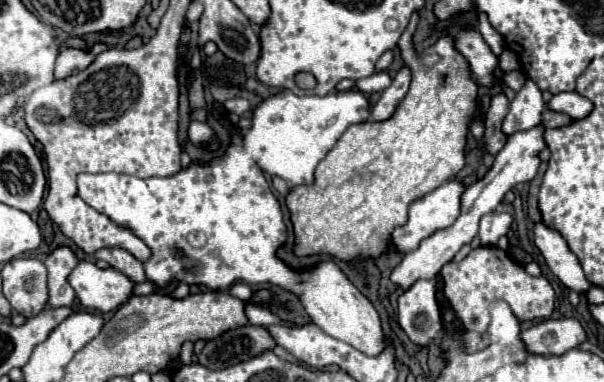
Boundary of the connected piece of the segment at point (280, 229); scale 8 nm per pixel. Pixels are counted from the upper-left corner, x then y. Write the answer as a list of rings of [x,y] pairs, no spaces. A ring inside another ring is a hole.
[[[232,137],[232,143],[224,157],[212,159],[210,165],[190,165],[172,177],[150,177],[138,179],[120,173],[98,173],[78,175],[78,195],[96,211],[108,215],[114,223],[132,229],[152,251],[150,259],[144,263],[146,277],[158,287],[164,287],[172,279],[182,283],[206,285],[214,291],[226,291],[234,283],[272,283],[300,297],[304,309],[312,321],[330,337],[358,347],[364,355],[378,355],[382,351],[382,325],[374,305],[348,281],[340,267],[332,261],[322,261],[318,267],[306,273],[290,271],[280,259],[276,259],[276,249],[286,239],[286,225],[282,209],[270,191],[262,169],[244,151],[242,141]]]

